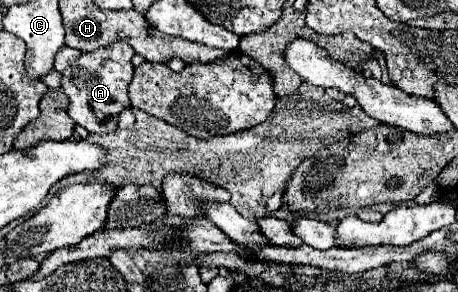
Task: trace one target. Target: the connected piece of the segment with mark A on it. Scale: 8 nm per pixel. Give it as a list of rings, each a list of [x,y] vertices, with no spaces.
[[[116,42],[110,48],[82,54],[62,72],[62,90],[70,98],[66,112],[76,124],[84,126],[88,132],[110,132],[118,126],[118,114],[130,106],[128,84],[134,76],[132,56],[134,50],[128,44]]]

